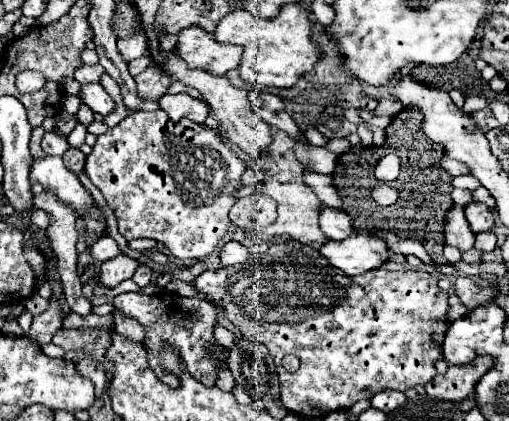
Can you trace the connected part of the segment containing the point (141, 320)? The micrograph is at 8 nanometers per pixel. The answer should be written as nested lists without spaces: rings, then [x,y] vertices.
[[[124,292],[112,300],[112,306],[120,310],[124,316],[134,318],[138,324],[142,324],[146,336],[142,344],[148,350],[148,356],[154,354],[158,356],[160,344],[168,340],[182,356],[186,370],[204,386],[214,386],[220,370],[220,358],[214,356],[214,352],[220,348],[220,344],[214,338],[214,328],[218,324],[216,320],[216,306],[208,300],[202,300],[198,296],[184,298],[178,294],[154,294],[148,296],[144,292]]]

